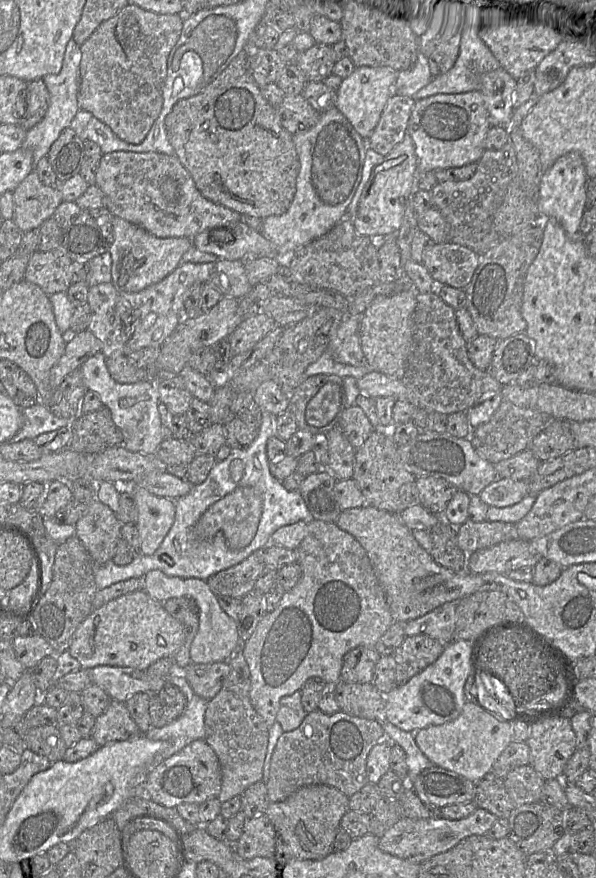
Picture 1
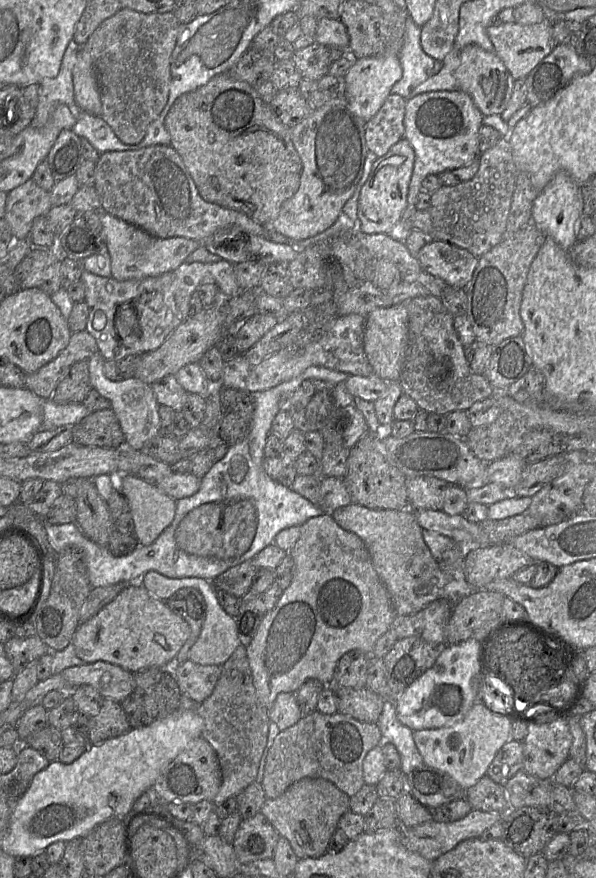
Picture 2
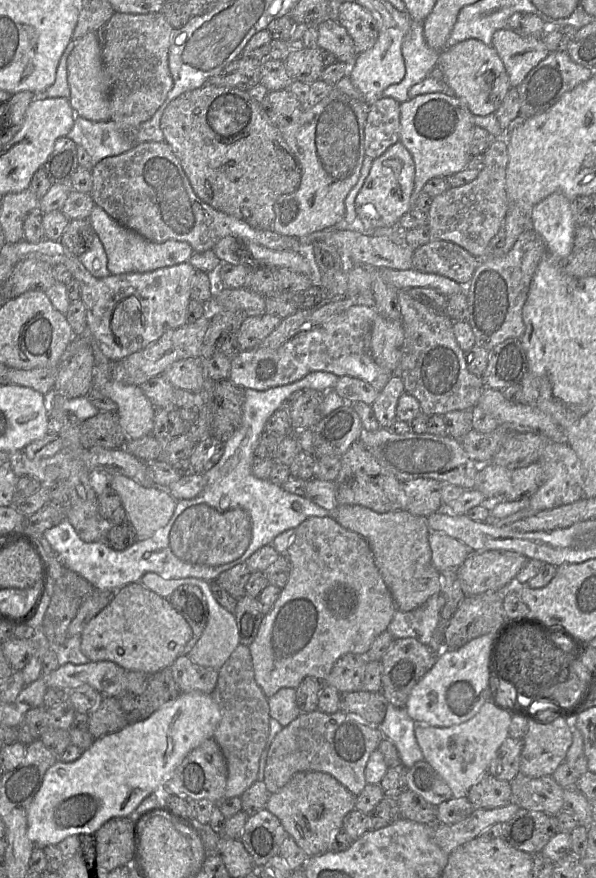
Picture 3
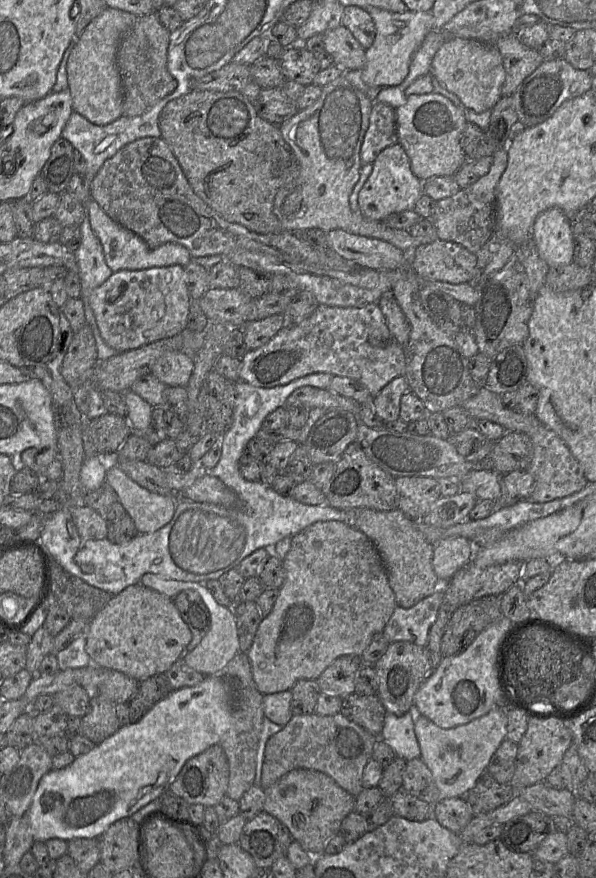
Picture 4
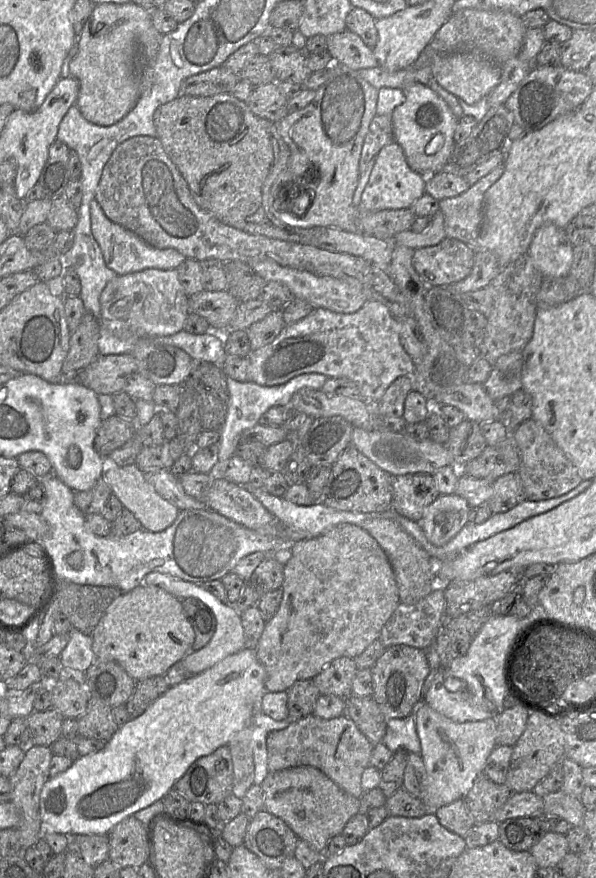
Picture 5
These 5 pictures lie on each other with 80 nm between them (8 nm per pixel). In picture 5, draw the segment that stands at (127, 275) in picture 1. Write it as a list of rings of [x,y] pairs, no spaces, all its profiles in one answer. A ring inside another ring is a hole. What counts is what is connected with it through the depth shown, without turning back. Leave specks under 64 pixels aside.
[[[95,199],[90,203],[90,221],[92,235],[101,248],[104,262],[117,275],[134,273],[144,269],[177,269],[187,259],[175,249],[153,247],[132,231],[114,223],[105,215]]]

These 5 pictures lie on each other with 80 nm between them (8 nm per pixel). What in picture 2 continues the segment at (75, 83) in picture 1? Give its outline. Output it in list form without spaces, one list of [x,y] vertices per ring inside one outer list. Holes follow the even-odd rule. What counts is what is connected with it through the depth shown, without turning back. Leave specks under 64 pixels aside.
[[[71,39],[63,55],[58,75],[45,78],[39,83],[39,102],[30,126],[44,126],[51,112],[60,104],[67,105],[72,112],[80,113],[81,110],[75,102],[73,85],[73,68],[80,48],[81,46]]]

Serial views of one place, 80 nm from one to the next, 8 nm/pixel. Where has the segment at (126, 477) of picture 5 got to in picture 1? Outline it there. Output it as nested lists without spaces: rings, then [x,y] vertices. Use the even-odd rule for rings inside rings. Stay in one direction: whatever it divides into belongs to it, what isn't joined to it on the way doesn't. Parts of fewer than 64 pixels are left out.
[[[123,486],[129,488],[138,508],[136,526],[140,536],[140,553],[152,555],[175,520],[175,501],[150,493],[141,486]]]

